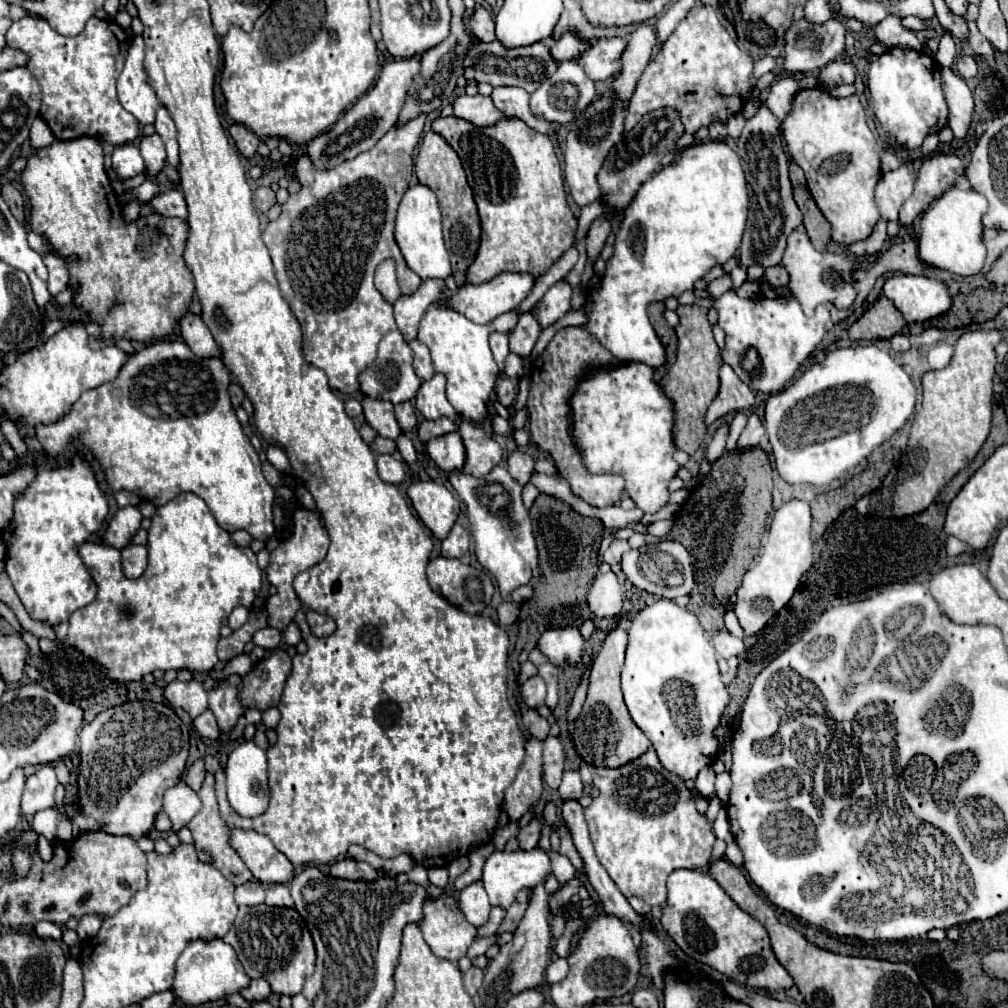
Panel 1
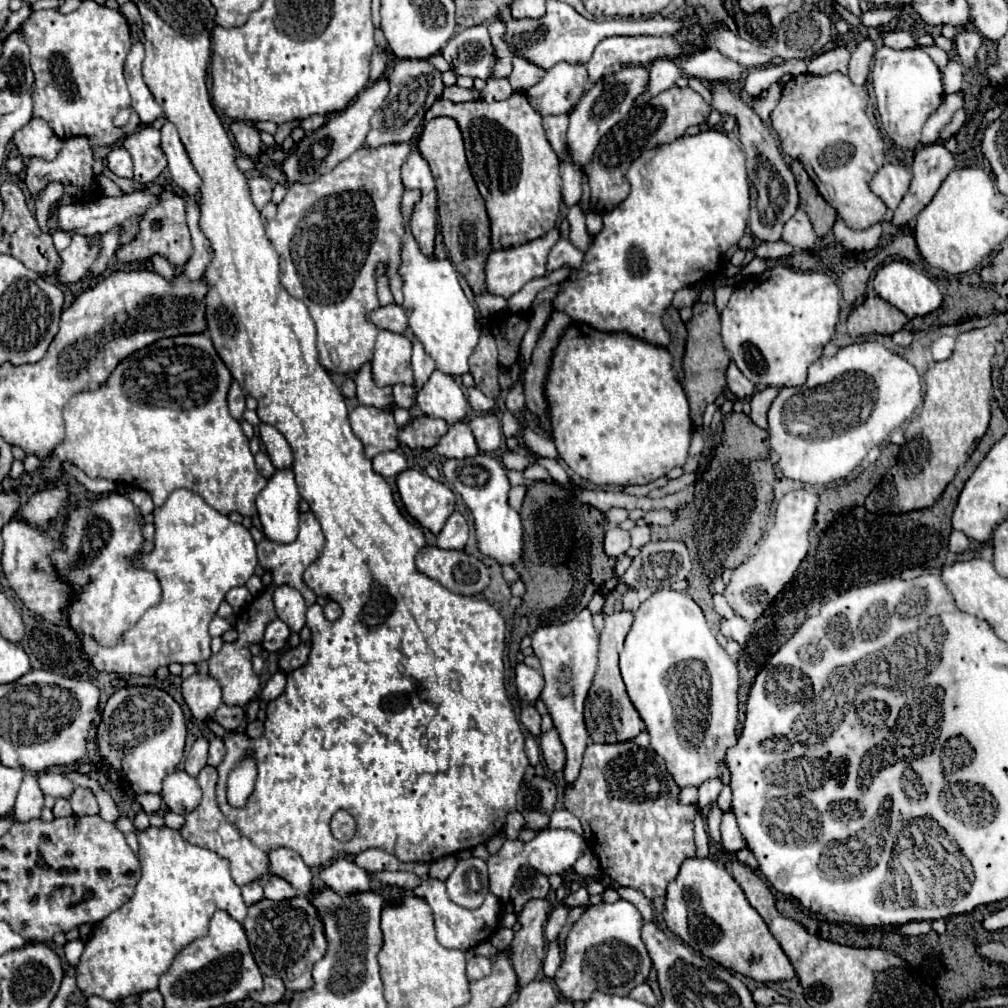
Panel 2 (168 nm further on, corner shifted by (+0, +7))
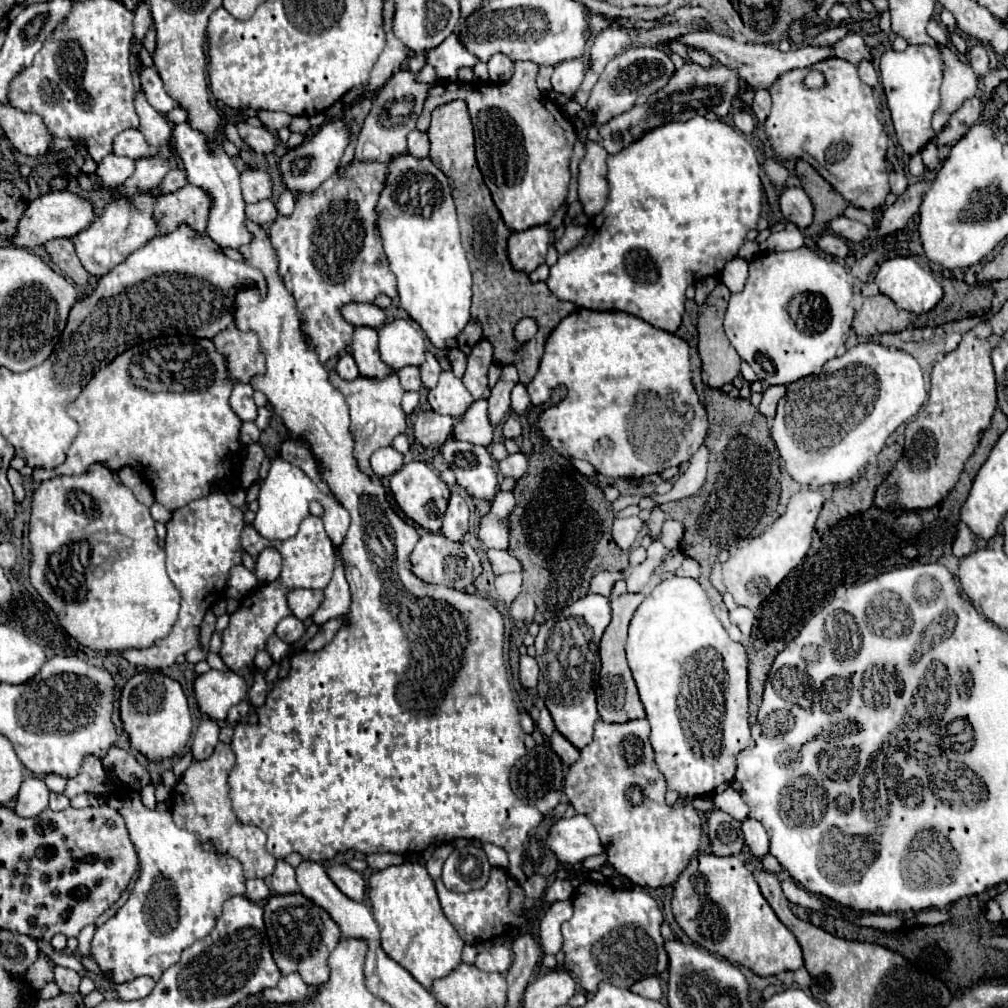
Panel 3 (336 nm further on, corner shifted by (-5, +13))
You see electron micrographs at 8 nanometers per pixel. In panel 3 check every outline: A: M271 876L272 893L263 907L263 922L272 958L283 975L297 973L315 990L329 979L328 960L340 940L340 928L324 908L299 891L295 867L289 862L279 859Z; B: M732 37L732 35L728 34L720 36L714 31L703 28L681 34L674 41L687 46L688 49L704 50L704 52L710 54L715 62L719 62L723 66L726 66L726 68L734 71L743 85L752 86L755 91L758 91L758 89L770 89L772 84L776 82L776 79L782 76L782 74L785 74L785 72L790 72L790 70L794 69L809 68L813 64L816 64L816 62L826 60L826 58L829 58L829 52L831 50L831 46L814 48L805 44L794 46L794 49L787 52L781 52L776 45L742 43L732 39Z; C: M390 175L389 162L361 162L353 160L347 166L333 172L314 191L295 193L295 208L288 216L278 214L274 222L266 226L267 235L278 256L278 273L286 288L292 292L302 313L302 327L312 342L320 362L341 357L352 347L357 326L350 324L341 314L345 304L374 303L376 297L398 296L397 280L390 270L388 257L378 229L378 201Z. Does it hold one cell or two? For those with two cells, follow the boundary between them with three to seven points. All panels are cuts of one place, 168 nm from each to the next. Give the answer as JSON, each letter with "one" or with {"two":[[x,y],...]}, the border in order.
{"A":{"two":[[299,891],[282,894],[272,892]]},"B":"one","C":"one"}

